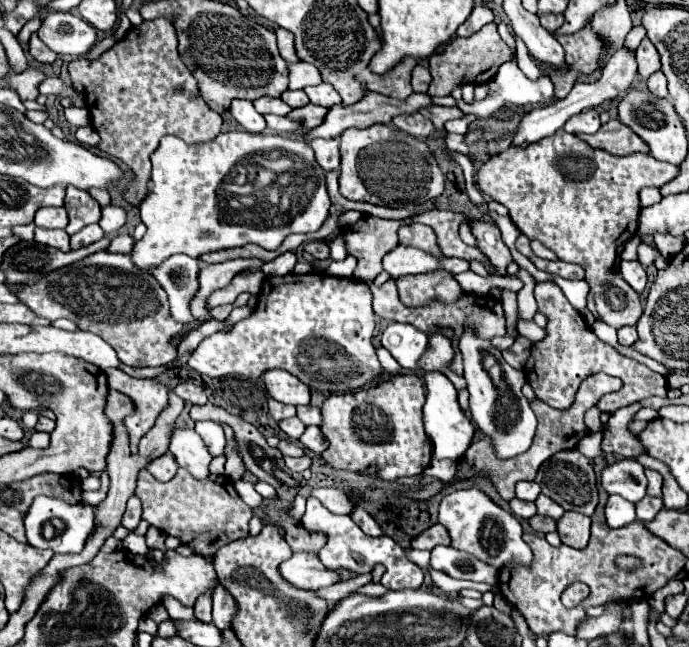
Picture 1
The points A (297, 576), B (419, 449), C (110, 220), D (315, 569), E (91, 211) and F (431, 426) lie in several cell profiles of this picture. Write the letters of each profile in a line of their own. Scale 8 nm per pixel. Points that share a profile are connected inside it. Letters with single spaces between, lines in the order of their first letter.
A D
B
C
E
F

